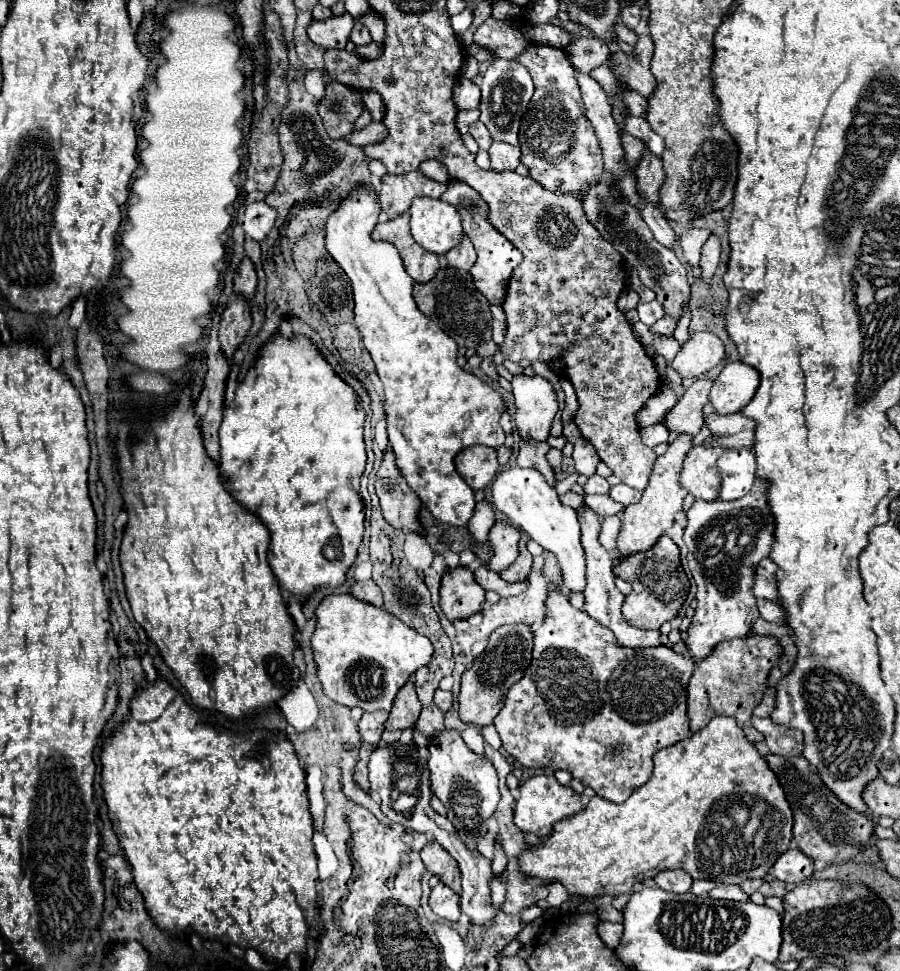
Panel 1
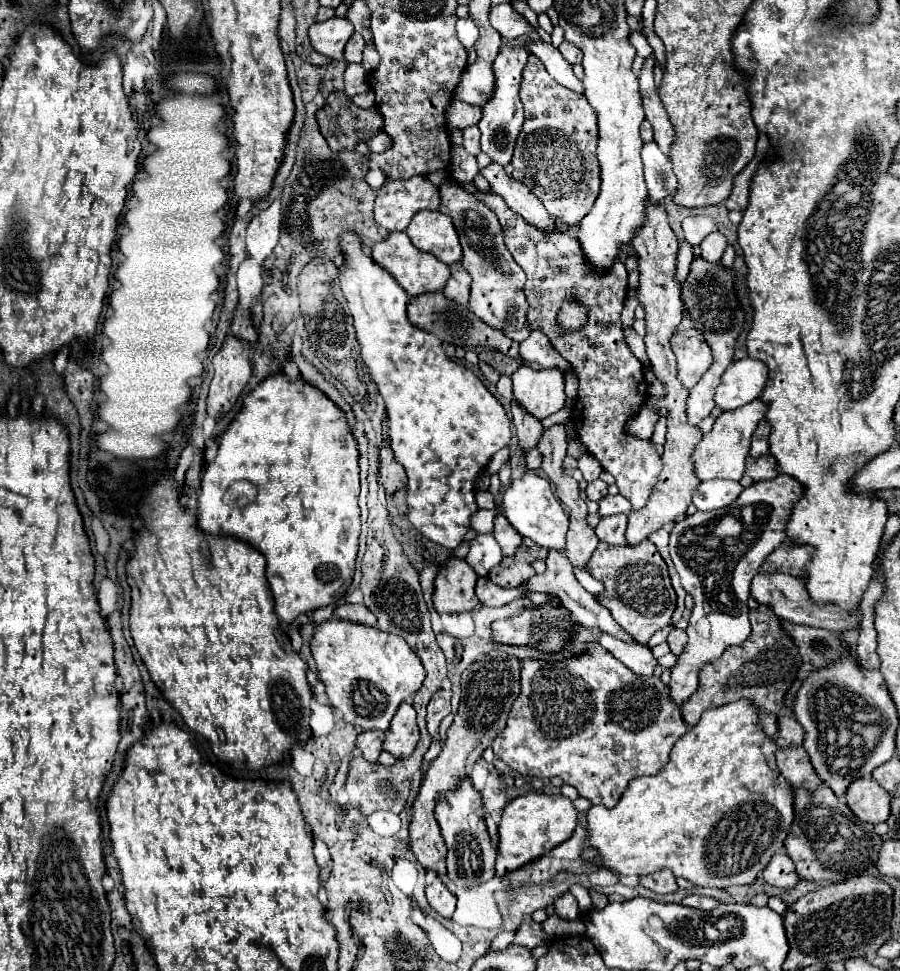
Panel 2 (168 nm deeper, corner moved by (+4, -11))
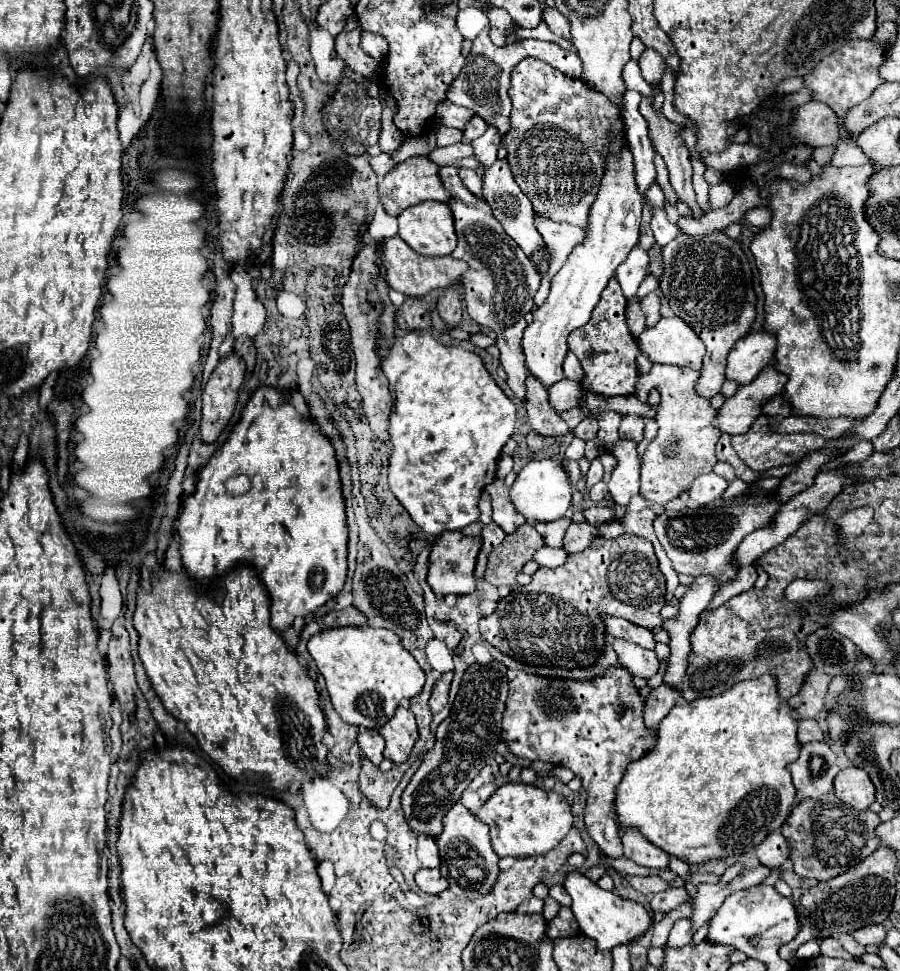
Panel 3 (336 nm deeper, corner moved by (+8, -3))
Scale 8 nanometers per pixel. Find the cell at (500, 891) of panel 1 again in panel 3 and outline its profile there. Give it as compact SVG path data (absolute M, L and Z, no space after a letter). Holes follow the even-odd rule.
M506 783L502 785L476 813L480 821L490 827L492 849L498 857L530 857L540 855L556 847L572 827L570 803L564 795L554 791L544 791L536 785L526 783Z

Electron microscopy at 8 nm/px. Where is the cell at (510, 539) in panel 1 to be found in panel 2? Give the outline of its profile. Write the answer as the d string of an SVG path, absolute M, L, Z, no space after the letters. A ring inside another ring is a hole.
M502 515L496 517L496 521L494 521L494 533L492 535L498 541L498 545L502 547L504 555L514 555L516 549L520 547L520 543L522 543L522 535Z

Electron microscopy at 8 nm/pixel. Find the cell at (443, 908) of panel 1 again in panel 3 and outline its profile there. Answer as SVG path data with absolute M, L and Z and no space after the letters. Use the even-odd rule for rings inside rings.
M422 869L416 873L416 885L430 895L440 895L448 889L448 881L440 875L438 869Z

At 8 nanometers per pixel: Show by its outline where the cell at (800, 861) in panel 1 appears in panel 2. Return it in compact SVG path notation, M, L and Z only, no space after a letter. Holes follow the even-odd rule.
M776 853L772 861L766 865L762 877L768 885L780 887L780 889L792 889L800 881L800 877L796 875L794 863L786 853Z

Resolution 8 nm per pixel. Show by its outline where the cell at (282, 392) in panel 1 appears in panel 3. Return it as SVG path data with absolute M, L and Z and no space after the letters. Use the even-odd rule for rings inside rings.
M262 385L252 393L240 421L228 433L226 443L216 449L210 461L200 469L196 489L184 499L178 523L184 569L202 585L218 573L228 571L228 567L232 569L234 563L252 563L252 567L258 569L258 577L272 599L270 613L276 631L284 631L292 625L294 617L306 617L316 607L330 601L346 581L348 523L336 449L320 425L316 425L310 415L302 417L276 387ZM238 473L252 477L252 489L246 495L230 497L222 483L226 477Z

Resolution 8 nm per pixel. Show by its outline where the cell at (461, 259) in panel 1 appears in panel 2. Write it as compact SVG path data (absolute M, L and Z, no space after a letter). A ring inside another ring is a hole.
M460 263L452 265L452 277L448 279L446 287L444 287L444 295L454 301L456 305L468 305L468 293L470 293L470 275L460 267Z

